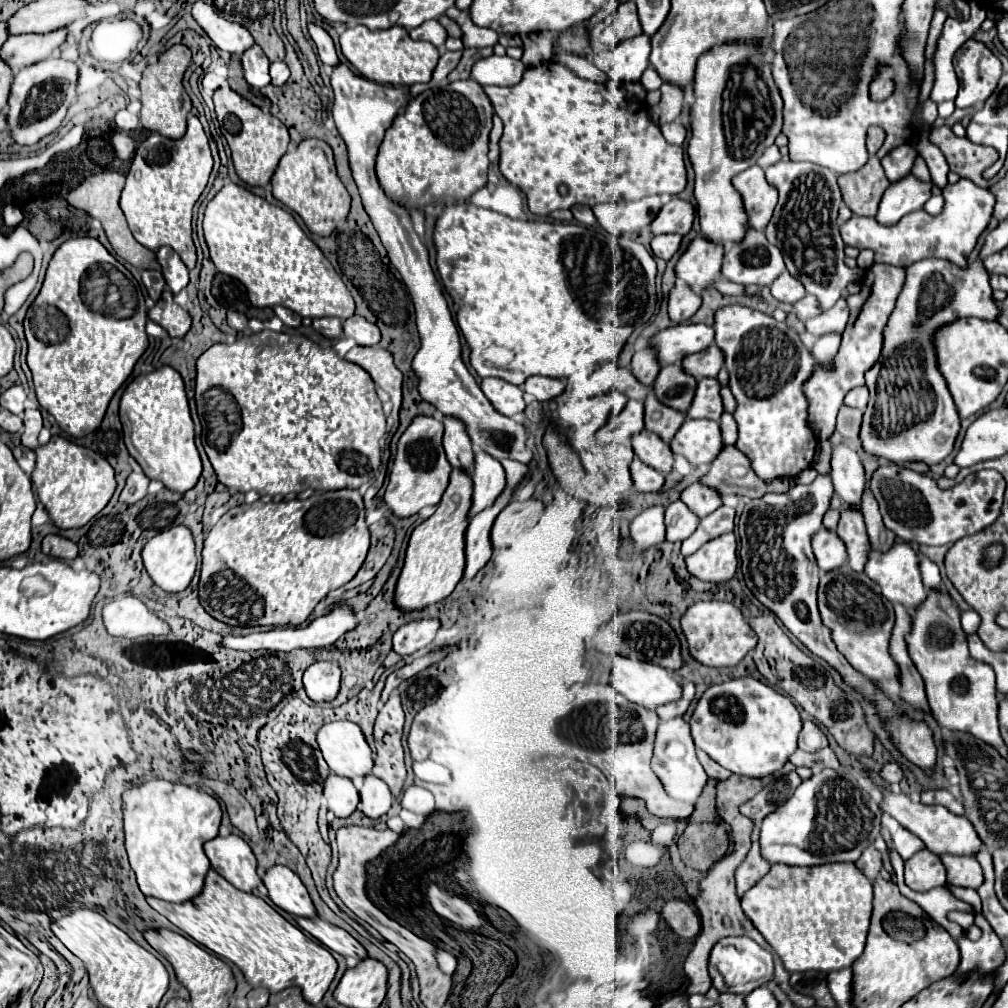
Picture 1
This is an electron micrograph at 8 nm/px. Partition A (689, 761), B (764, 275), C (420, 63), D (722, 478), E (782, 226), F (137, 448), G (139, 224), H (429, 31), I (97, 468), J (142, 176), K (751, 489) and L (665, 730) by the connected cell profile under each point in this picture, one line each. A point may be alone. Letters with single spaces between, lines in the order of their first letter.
A L
B
C
D K
E
F
G J
H
I

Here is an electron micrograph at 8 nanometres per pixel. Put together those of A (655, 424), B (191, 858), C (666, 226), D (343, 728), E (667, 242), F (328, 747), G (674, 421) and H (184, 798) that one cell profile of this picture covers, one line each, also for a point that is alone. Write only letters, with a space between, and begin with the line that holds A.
A G
B H
C
D F
E

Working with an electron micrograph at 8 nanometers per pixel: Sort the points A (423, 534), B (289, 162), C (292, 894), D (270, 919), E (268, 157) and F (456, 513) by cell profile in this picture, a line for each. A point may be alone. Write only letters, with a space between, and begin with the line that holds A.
A F
B
C
D
E

